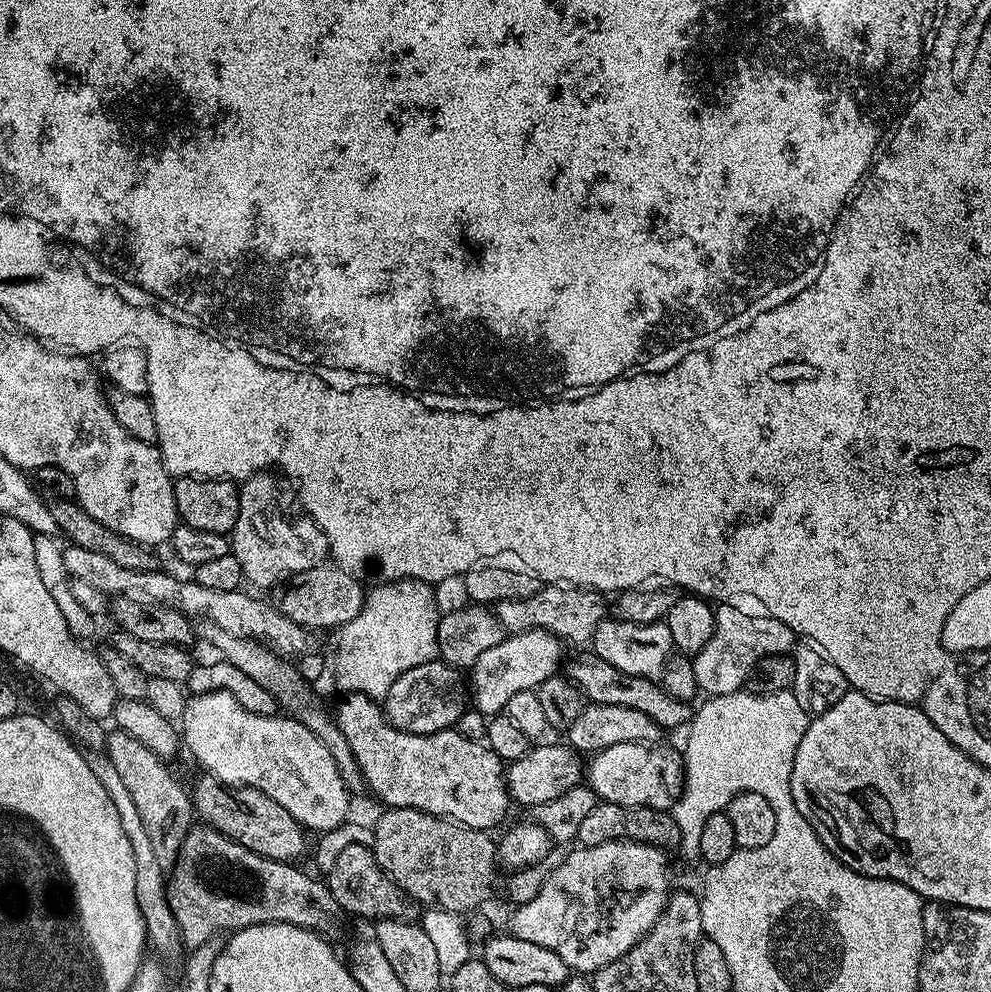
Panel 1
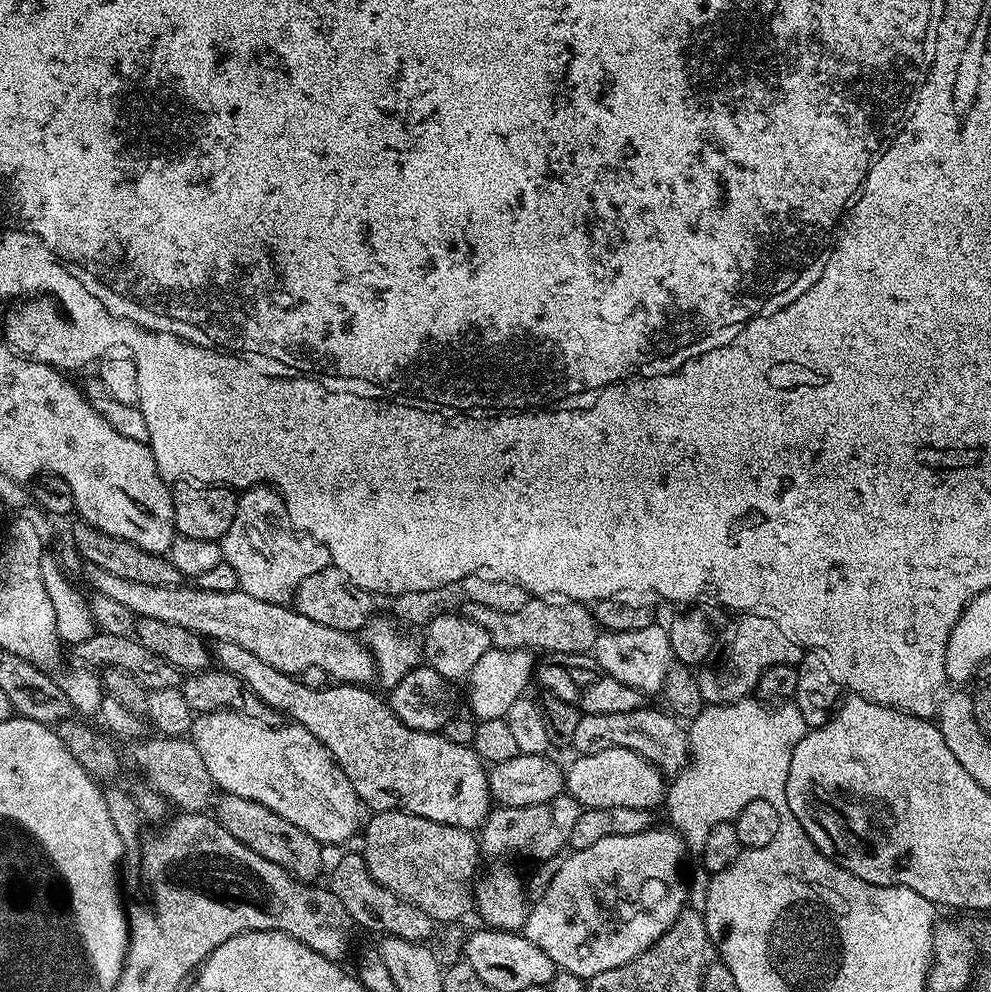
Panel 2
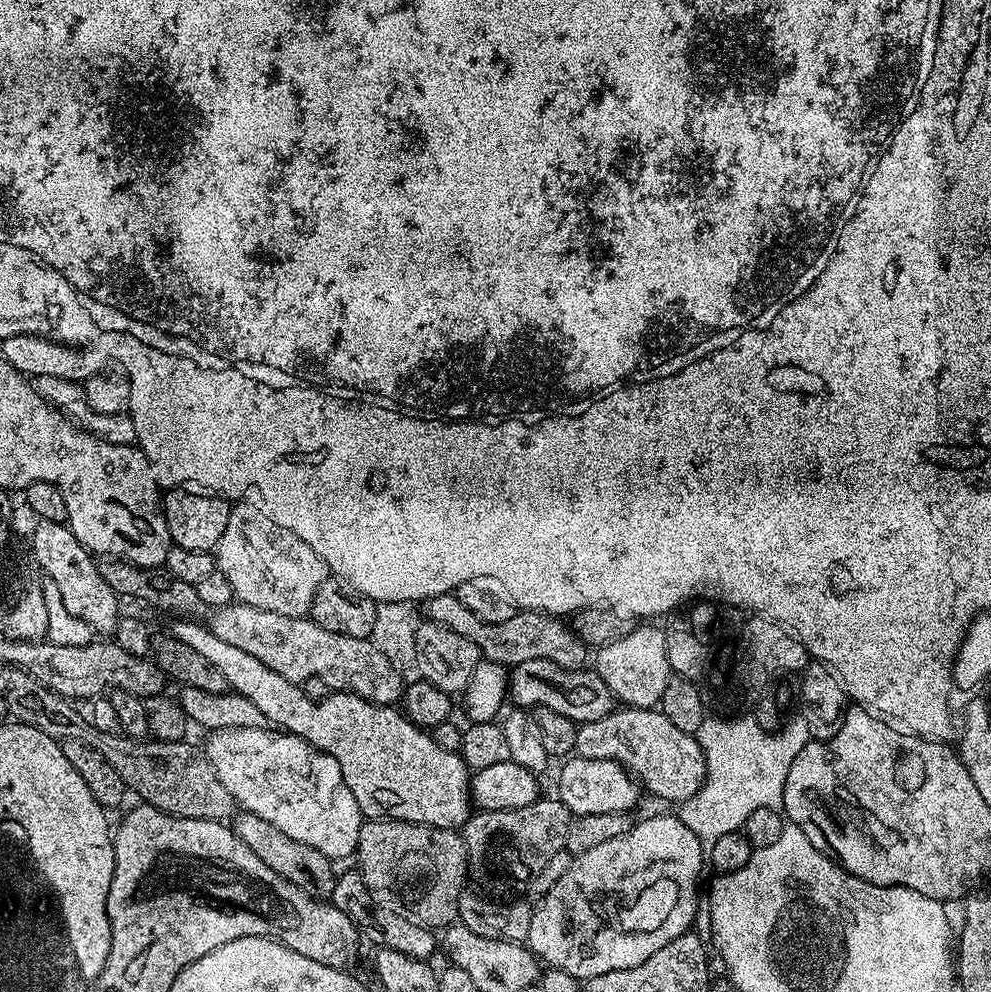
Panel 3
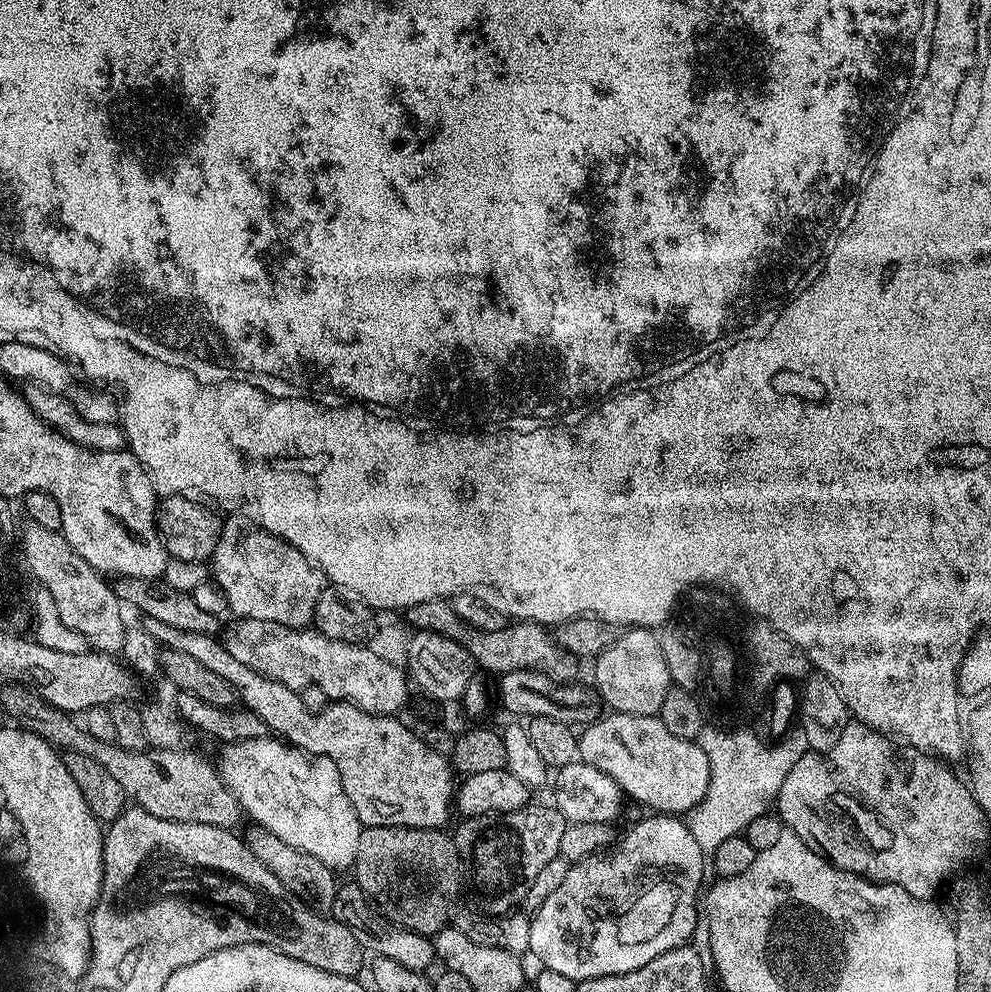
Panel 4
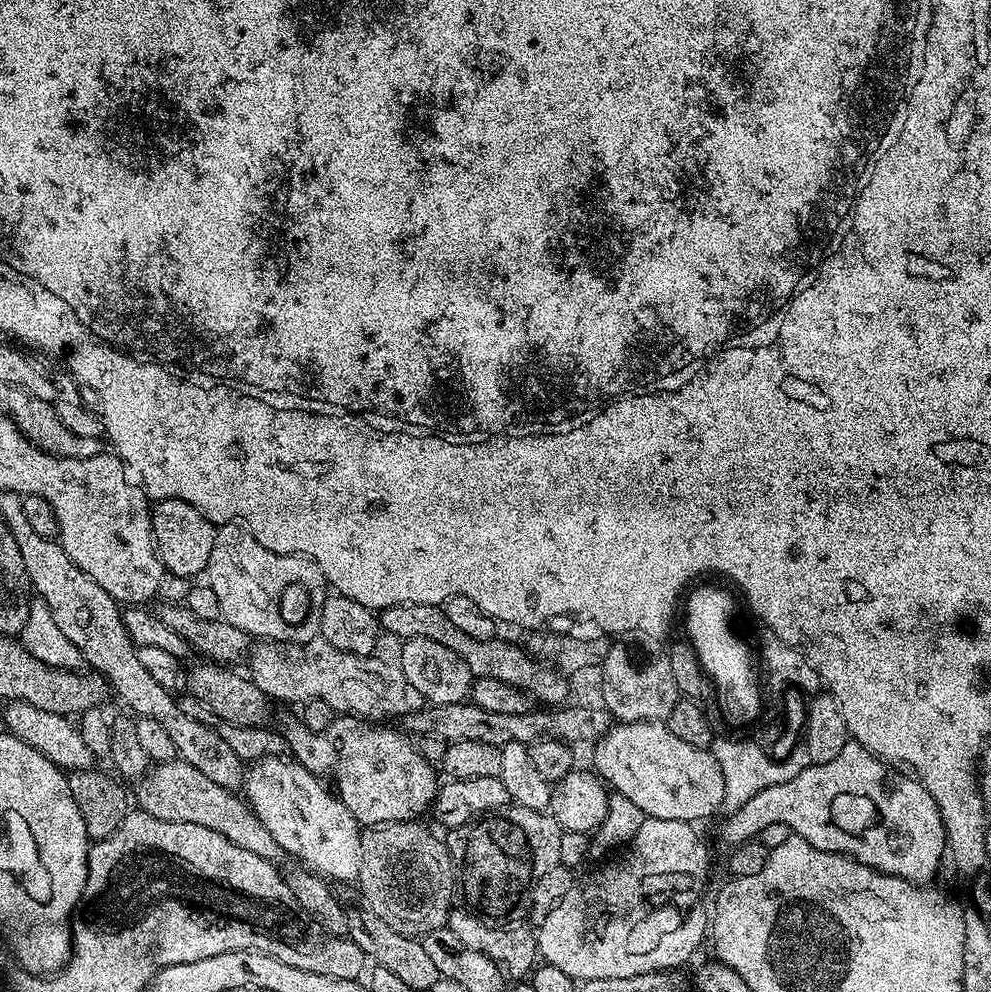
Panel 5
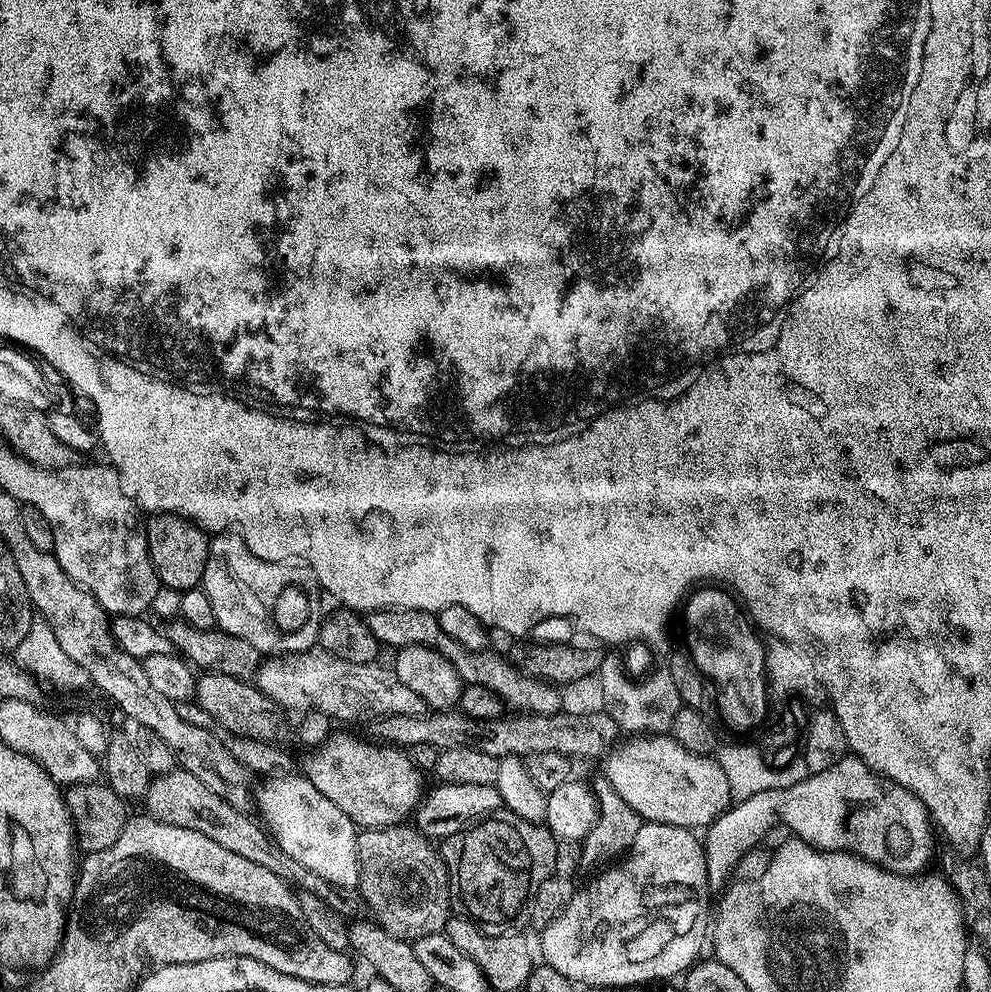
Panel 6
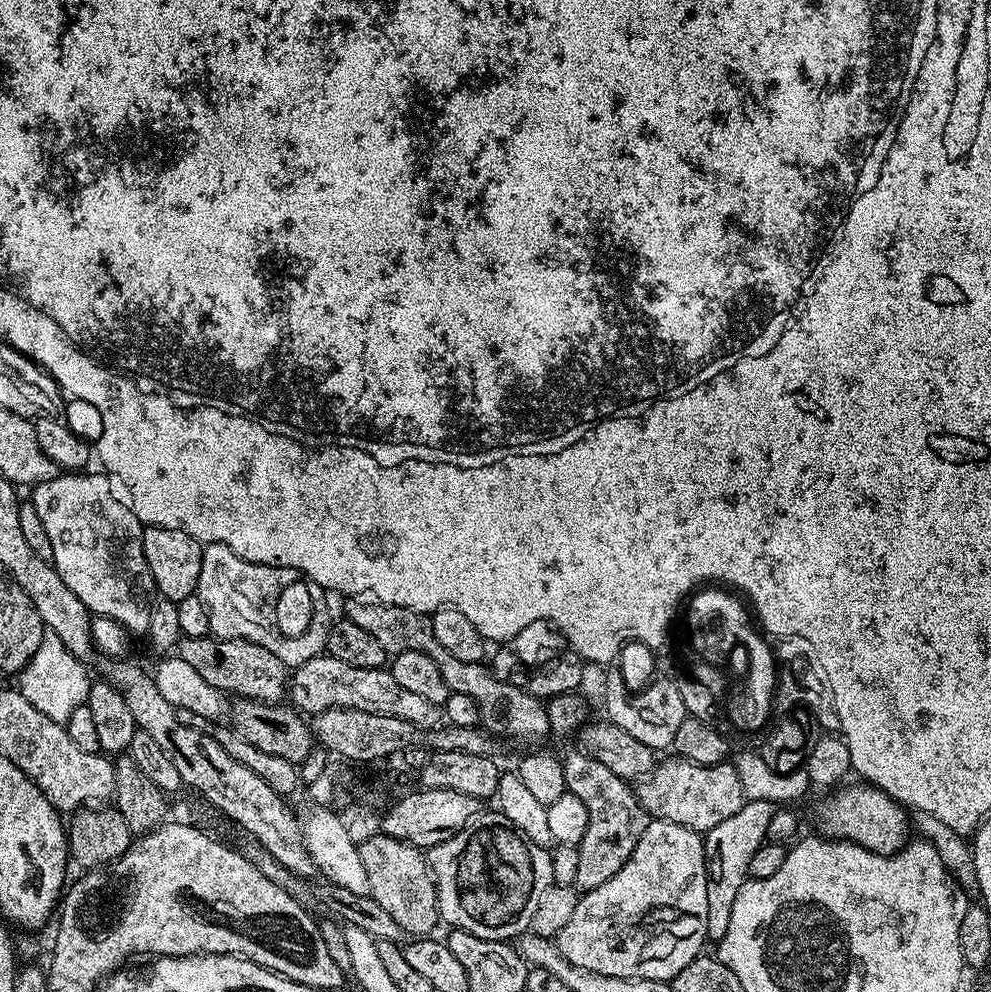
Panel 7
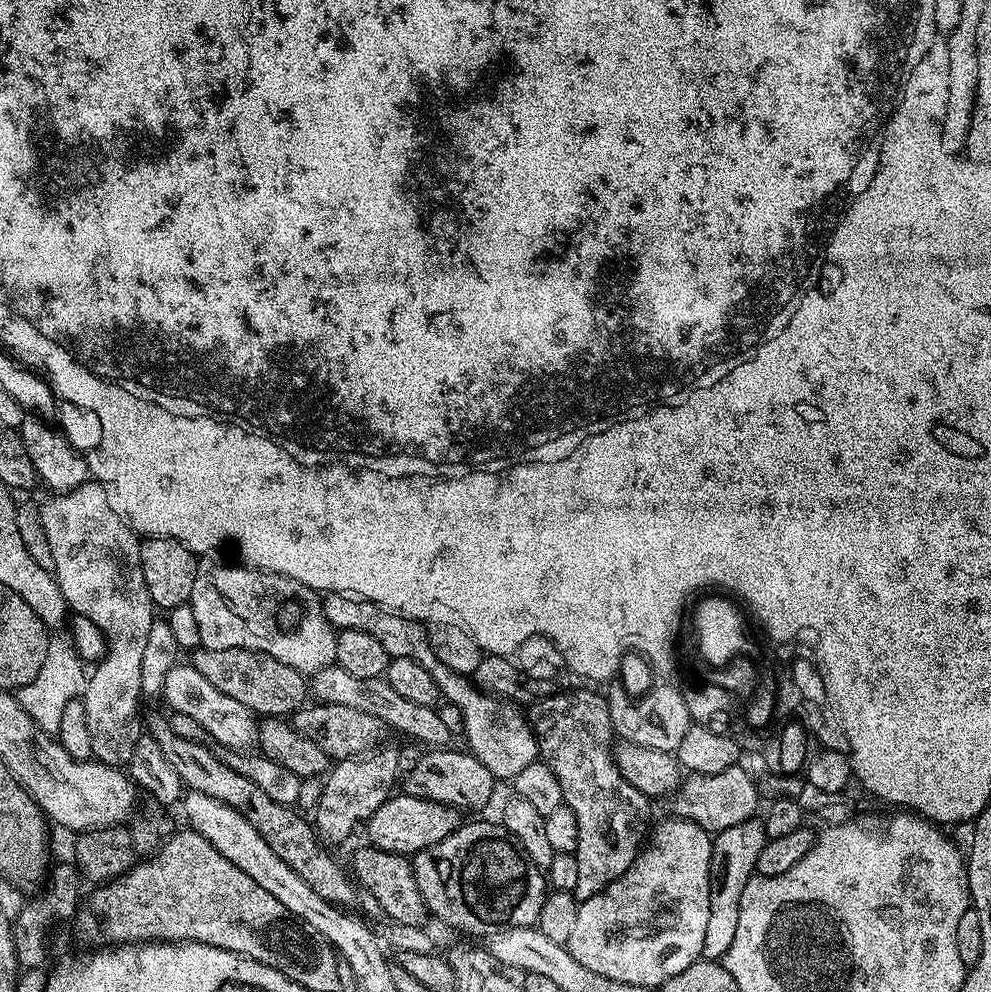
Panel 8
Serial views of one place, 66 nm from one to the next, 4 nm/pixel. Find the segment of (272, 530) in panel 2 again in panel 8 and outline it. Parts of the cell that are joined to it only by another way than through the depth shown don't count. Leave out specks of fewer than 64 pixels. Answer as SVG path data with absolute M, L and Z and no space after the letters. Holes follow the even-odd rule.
M212 554L199 557L194 574L194 590L190 601L194 618L198 622L200 647L210 650L248 648L252 652L265 652L270 658L278 658L286 666L305 674L314 674L336 664L336 634L324 613L321 597L313 588L307 588L294 578L282 574L261 572L259 568L241 566L239 563L223 564Z

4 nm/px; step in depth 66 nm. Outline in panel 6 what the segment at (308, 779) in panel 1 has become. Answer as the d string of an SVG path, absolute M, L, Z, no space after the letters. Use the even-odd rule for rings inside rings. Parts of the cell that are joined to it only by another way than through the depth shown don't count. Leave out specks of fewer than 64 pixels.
M294 774L289 778L275 779L269 786L264 798L259 799L265 825L271 829L271 835L280 848L285 850L295 861L310 869L314 874L324 878L332 885L355 888L360 882L360 859L357 856L358 829L353 820L342 814L338 806L330 801L311 783L306 776Z

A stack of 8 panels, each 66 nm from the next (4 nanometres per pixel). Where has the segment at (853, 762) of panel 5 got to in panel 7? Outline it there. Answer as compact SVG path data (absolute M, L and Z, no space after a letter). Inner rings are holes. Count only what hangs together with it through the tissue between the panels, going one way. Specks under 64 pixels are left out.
M867 782L855 783L837 787L831 793L833 796L821 806L819 831L825 837L848 840L874 854L897 855L910 840L909 813L903 804L887 796L881 788L874 788ZM748 800L738 814L726 818L726 822L718 822L718 826L703 833L704 861L708 867L706 922L709 941L719 942L726 934L730 914L734 911L734 898L738 898L738 890L749 879L750 858L754 858L754 853L766 843L766 826L770 826L770 818L774 818L776 811L777 805L771 800Z

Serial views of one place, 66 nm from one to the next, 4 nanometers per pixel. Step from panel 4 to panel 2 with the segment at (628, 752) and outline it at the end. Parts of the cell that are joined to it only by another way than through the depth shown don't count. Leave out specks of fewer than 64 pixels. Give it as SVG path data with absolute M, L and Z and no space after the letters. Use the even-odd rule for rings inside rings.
M651 706L635 708L626 714L581 715L571 747L577 748L575 751L581 756L598 754L598 750L611 748L632 750L665 774L680 774L688 766L688 734L685 725L667 711L659 712Z

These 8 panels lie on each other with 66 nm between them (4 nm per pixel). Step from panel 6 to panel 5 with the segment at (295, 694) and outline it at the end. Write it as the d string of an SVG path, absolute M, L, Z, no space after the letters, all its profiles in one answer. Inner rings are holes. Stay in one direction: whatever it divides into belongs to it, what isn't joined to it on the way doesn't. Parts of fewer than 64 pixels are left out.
M314 639L305 644L278 644L275 642L260 642L251 649L250 655L247 657L246 665L250 671L250 679L256 684L258 690L265 693L269 701L276 702L276 700L281 700L284 704L296 704L295 706L304 705L307 700L321 700L329 704L334 711L338 714L347 714L350 716L358 716L365 720L370 720L373 722L388 722L391 716L397 716L397 718L403 718L414 714L419 708L425 707L426 701L422 698L422 694L418 694L418 690L414 690L414 686L410 686L410 681L406 679L406 674L402 674L399 663L392 662L392 664L387 664L384 660L379 660L379 655L373 654L371 656L355 656L349 652L343 652L338 650L334 646L330 646L330 642L326 642L322 639Z

